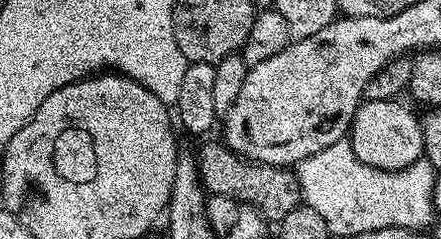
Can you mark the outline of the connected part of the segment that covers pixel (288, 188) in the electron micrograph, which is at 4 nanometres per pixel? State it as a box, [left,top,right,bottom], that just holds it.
[196,143,302,222]

